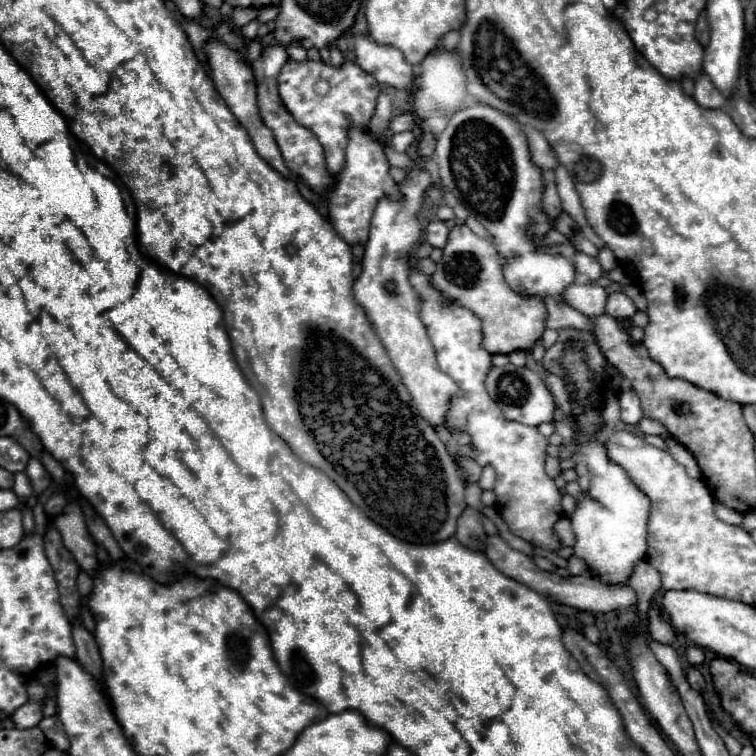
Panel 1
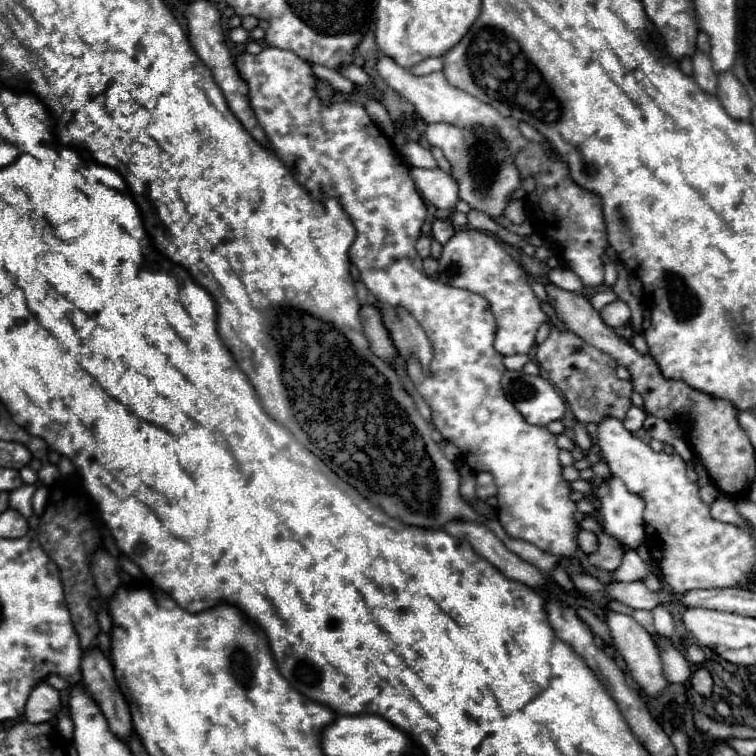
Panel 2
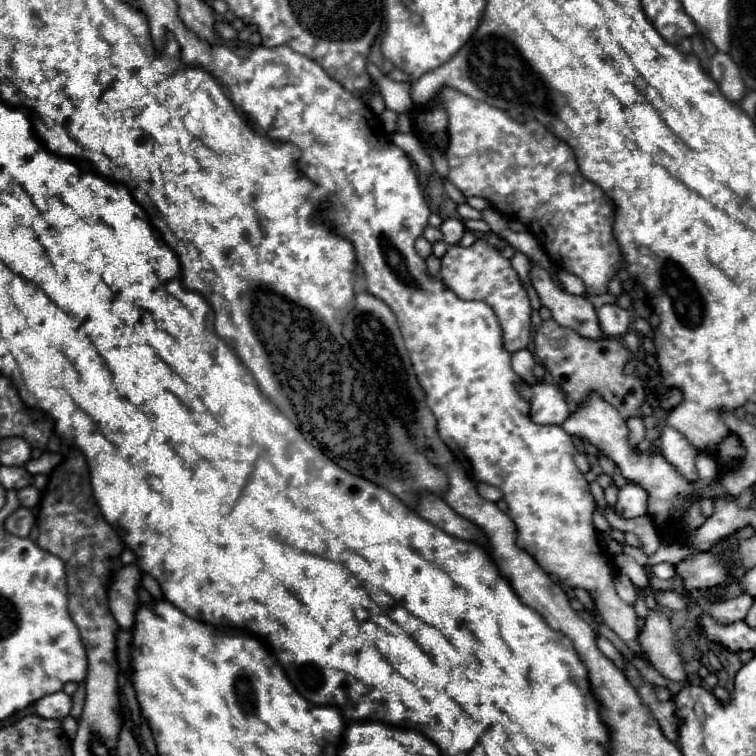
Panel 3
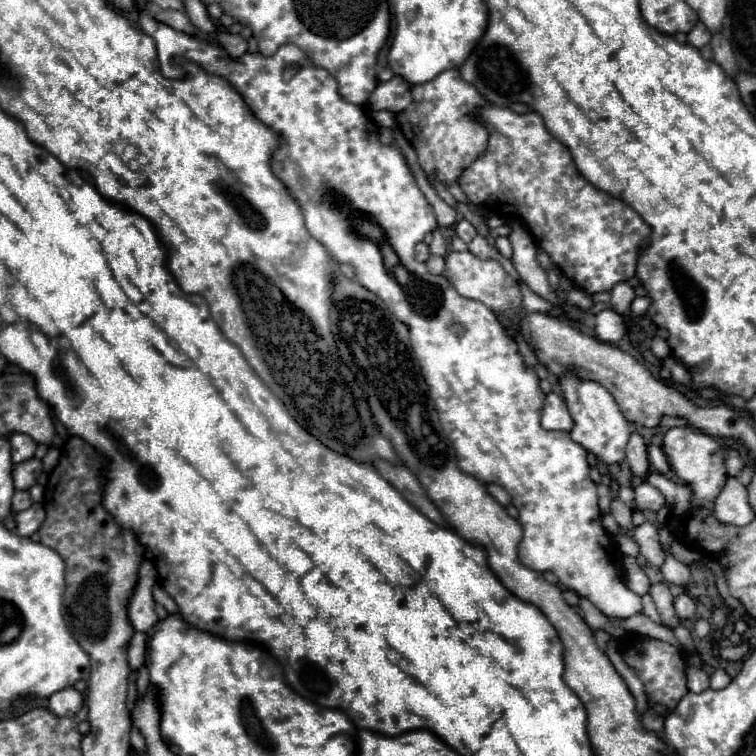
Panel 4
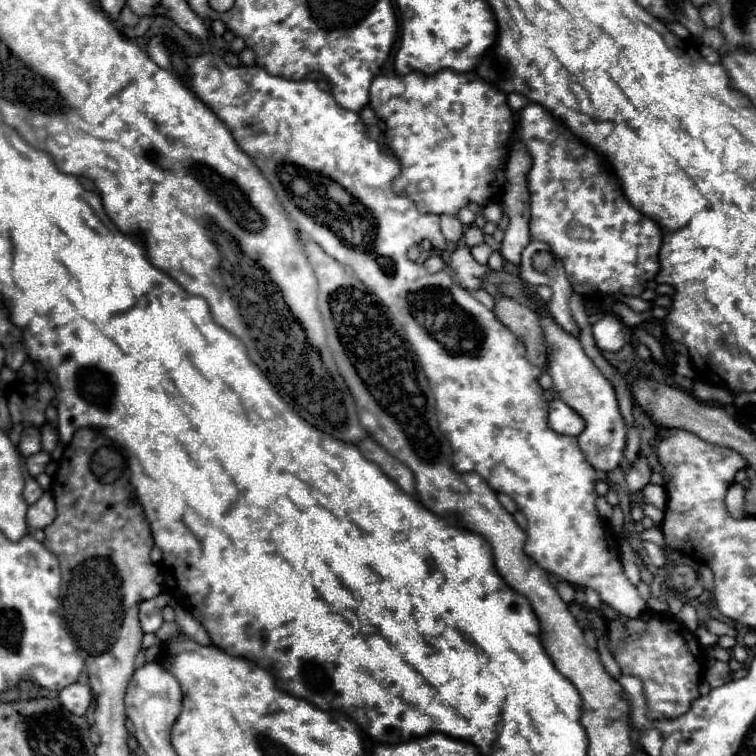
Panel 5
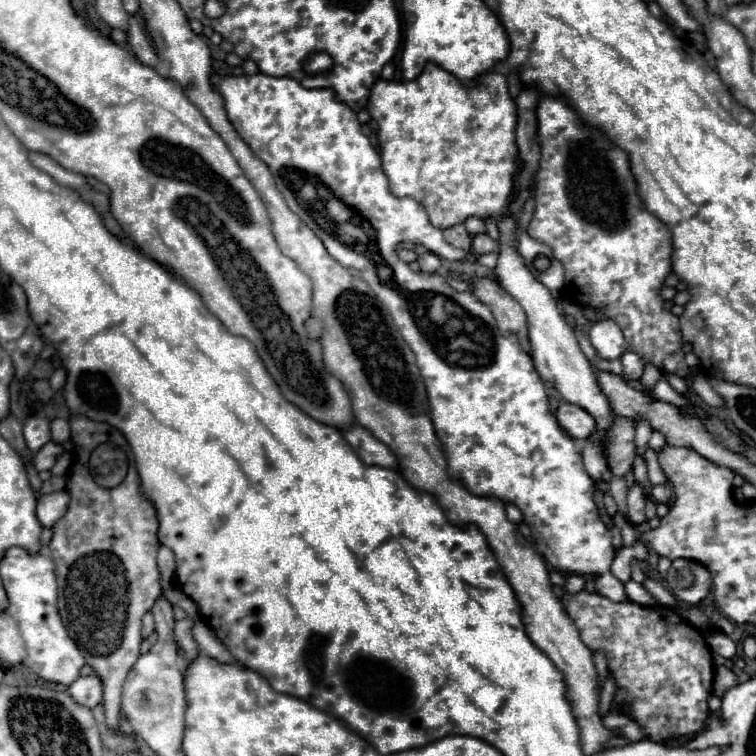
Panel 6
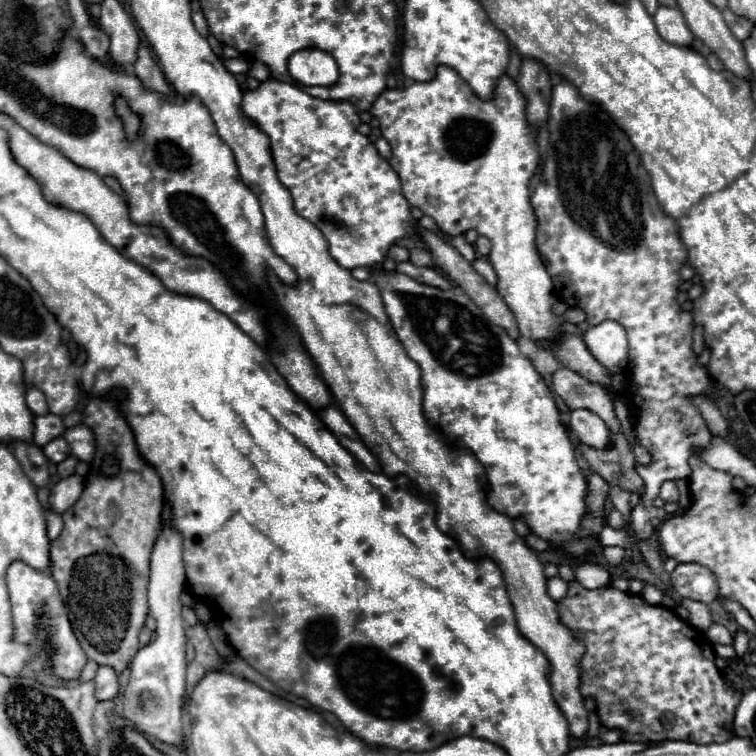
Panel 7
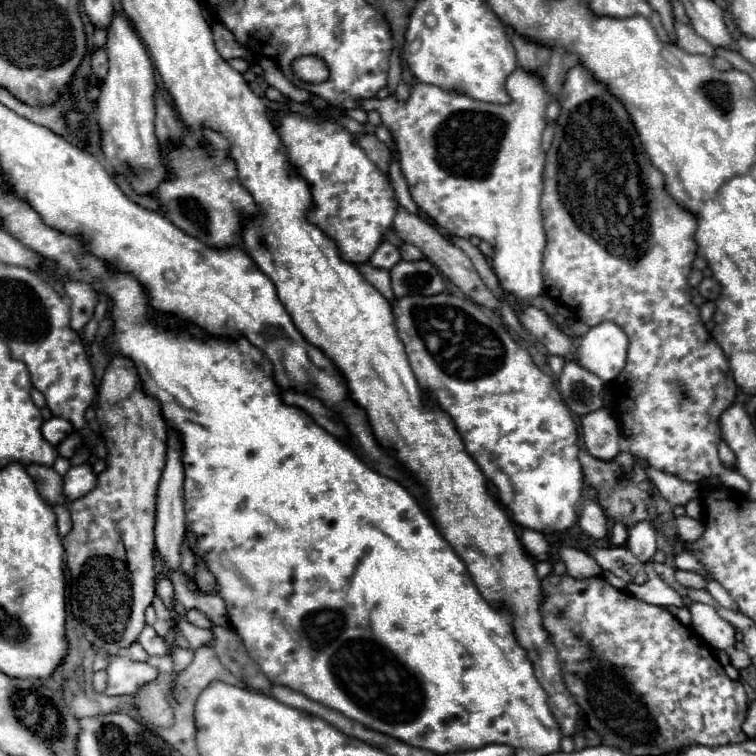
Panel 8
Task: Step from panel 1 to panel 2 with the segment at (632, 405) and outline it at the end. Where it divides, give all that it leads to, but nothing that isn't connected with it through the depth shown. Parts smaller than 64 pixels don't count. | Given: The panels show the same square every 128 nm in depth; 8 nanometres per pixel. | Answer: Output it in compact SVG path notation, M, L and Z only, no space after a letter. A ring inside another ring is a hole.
M630 406L628 414L626 414L626 418L624 418L622 422L624 422L624 426L626 426L626 430L628 430L628 432L638 432L638 430L642 428L644 420L646 420L646 412L644 412L642 408Z

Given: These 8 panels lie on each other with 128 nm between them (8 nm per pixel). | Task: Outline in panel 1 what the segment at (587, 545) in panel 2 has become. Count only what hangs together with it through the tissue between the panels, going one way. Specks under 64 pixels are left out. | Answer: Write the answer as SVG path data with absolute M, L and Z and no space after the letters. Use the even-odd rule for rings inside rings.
M560 518L560 520L556 522L554 530L556 530L556 534L560 536L560 540L562 540L564 546L572 546L572 544L576 542L576 536L572 536L572 526L570 526L570 520L568 520L568 518Z

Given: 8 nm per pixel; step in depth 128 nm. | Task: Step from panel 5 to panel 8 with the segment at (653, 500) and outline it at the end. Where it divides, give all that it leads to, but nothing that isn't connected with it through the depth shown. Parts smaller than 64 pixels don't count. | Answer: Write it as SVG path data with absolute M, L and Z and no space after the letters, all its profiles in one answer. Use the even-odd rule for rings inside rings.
M646 466L646 472L648 472L650 480L654 482L654 486L658 488L658 492L674 506L686 506L690 500L700 498L700 484L680 480L678 476L664 474L664 472L658 472L648 466Z

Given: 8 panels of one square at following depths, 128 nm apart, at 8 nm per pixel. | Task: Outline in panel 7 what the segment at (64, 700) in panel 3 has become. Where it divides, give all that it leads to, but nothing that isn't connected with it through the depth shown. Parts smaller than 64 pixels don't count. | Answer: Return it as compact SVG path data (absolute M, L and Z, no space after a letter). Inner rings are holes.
M100 666L94 680L96 680L96 698L98 700L110 700L120 692L120 680L118 680L114 668Z

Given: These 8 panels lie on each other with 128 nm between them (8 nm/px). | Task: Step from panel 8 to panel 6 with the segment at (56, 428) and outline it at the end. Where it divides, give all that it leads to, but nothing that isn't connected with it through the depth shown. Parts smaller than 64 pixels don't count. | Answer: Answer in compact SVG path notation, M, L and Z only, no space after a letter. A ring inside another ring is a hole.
M30 416L24 422L24 438L32 452L40 450L46 442L50 442L50 420L42 416Z

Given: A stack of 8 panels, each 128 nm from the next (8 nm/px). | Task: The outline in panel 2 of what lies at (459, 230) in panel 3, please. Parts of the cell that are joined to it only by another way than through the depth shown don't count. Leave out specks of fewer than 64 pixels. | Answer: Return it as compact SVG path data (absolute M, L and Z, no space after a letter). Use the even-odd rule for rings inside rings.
M450 218L436 220L436 222L432 224L432 238L436 238L440 244L446 244L446 242L452 238L454 232L456 232L456 228L454 228L454 224L452 224Z

